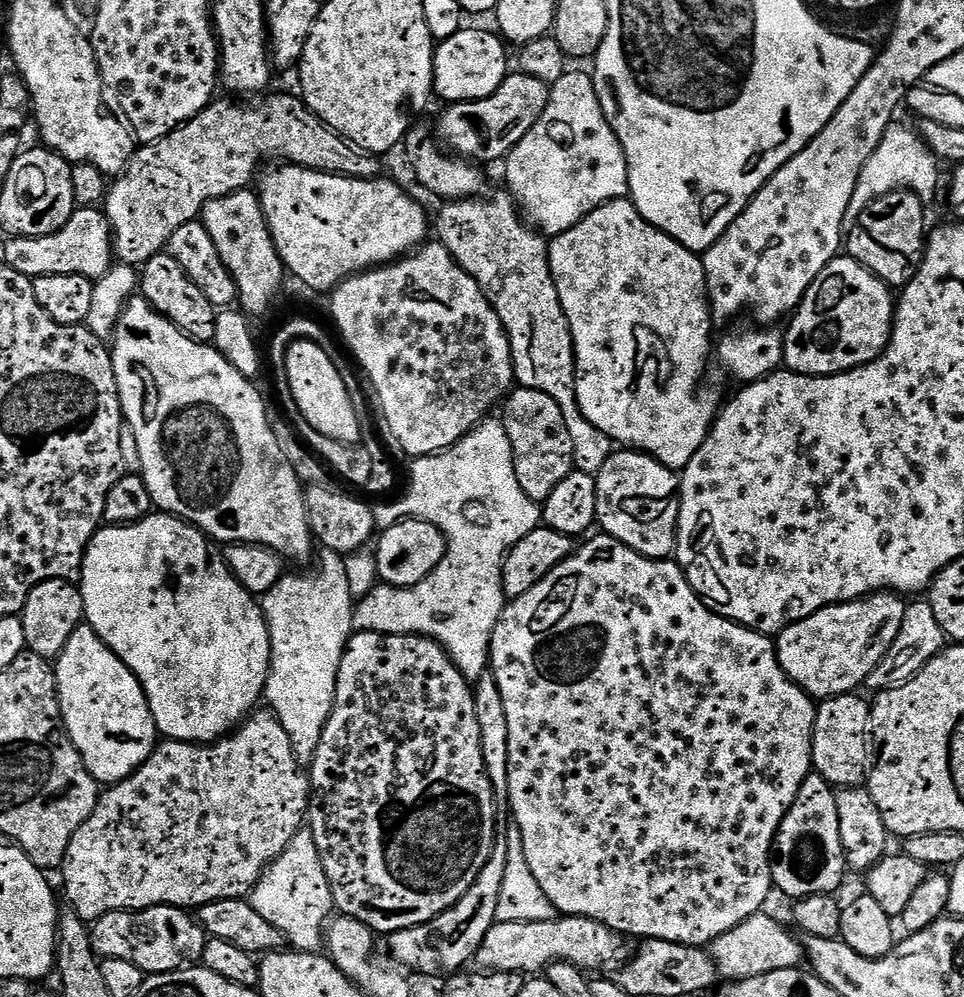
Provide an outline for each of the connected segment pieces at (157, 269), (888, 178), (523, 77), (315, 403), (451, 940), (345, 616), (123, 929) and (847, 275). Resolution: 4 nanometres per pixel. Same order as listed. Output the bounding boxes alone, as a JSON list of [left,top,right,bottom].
[[138,251,218,344],[844,122,942,229],[435,70,550,162],[282,338,360,444],[387,831,507,978],[262,551,354,766],[90,904,206,974],[783,255,894,376]]

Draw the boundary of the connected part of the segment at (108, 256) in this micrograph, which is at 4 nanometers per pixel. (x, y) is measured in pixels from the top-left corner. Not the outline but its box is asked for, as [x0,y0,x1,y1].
[3,207,114,281]

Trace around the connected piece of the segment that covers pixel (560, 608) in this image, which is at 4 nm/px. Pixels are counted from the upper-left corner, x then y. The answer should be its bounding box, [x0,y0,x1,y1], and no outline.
[490,534,817,948]

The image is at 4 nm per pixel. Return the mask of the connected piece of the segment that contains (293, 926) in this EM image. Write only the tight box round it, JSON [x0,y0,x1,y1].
[250,827,334,950]

